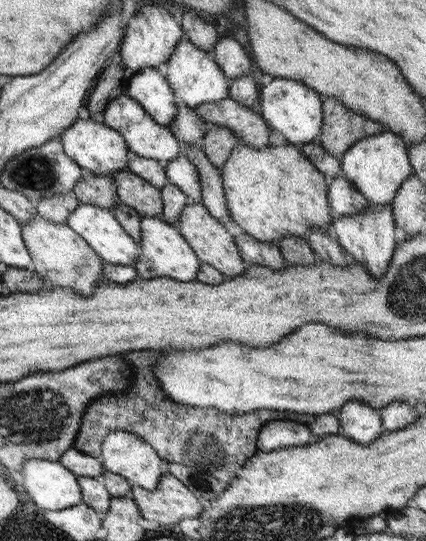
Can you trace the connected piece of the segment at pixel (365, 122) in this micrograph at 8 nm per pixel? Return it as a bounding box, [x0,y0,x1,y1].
[319,97,386,159]

